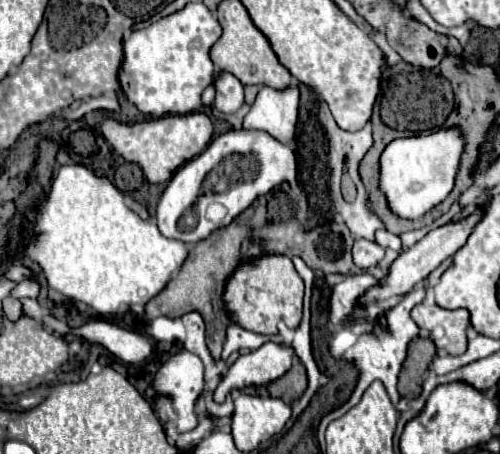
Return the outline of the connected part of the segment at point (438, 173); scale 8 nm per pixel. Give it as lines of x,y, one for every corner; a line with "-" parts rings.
458,127
392,141
380,157
380,187
388,197
390,209
402,219
418,219
442,203
454,187
462,145
464,141

